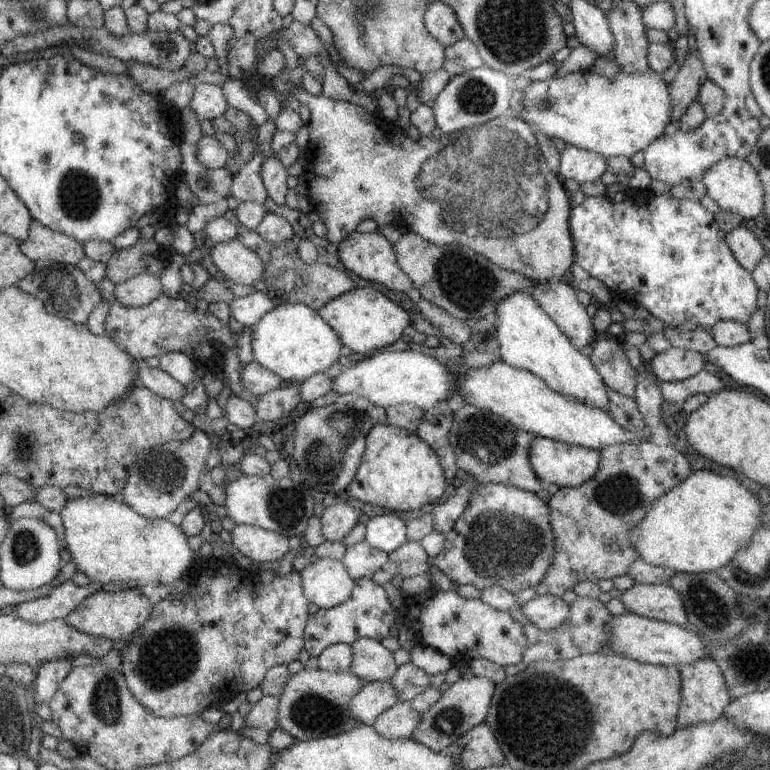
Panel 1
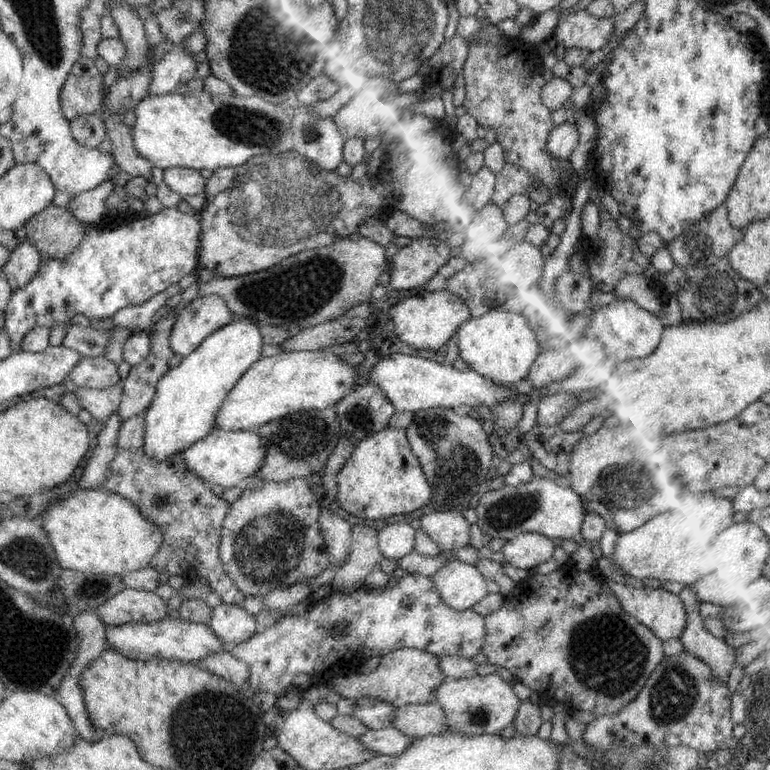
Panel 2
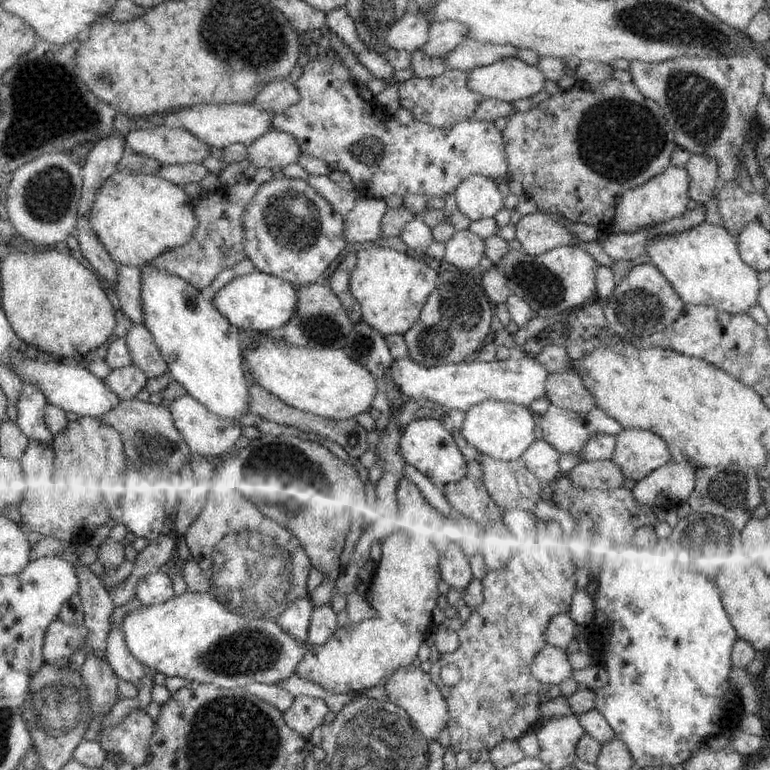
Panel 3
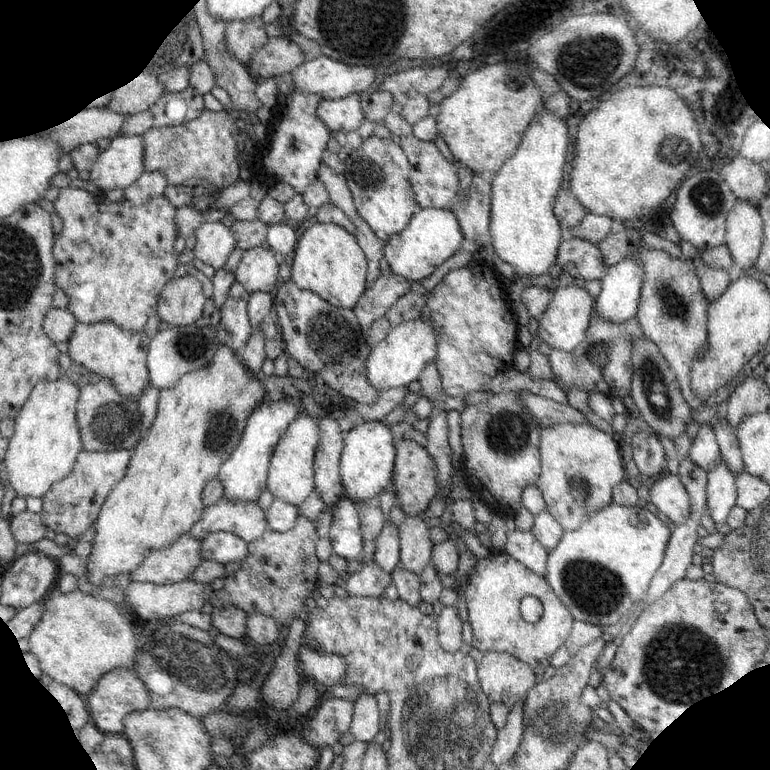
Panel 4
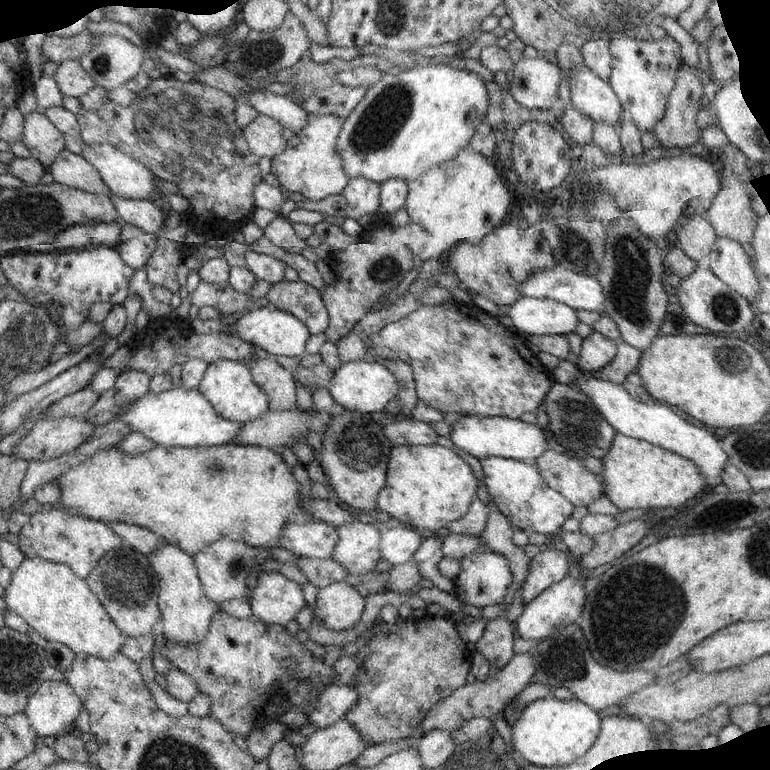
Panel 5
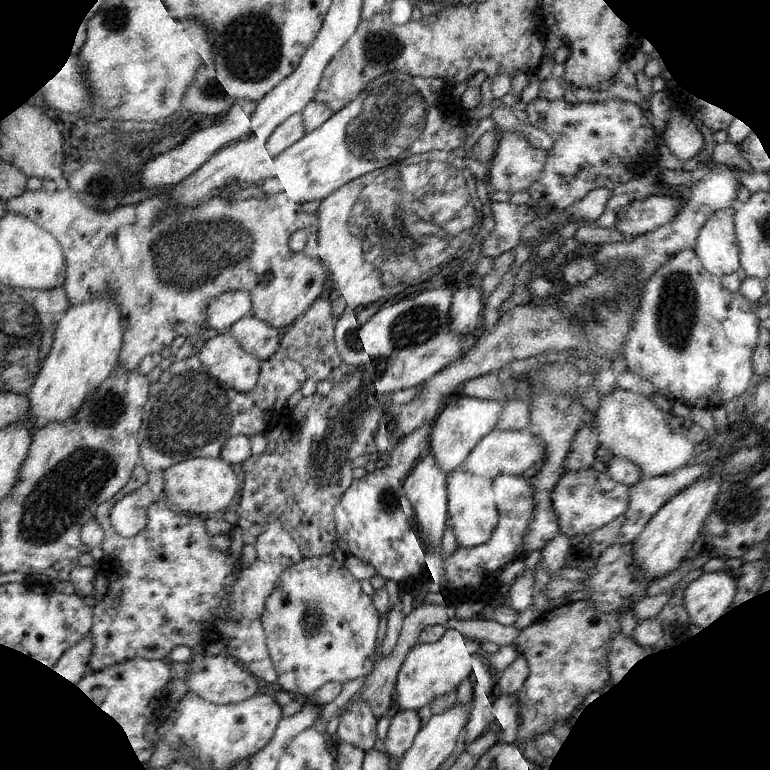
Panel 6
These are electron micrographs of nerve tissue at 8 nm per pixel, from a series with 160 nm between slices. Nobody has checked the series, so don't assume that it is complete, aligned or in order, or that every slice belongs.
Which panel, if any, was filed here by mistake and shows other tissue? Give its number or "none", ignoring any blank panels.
6

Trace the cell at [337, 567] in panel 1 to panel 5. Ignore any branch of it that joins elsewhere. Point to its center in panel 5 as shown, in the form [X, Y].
[340, 606]

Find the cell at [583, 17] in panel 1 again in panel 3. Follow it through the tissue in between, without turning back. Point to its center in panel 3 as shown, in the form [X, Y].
[129, 667]

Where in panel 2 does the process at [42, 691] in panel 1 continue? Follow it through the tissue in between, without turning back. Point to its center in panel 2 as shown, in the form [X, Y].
[715, 652]

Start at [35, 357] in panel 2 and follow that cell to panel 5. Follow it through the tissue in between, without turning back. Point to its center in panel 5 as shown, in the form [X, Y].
[579, 294]

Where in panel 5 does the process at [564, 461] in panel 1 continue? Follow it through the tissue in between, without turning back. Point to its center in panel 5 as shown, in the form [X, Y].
[501, 437]

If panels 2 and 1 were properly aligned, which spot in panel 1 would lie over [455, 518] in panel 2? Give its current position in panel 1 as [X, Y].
[323, 514]

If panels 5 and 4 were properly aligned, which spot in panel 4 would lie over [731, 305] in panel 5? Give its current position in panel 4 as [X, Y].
[710, 186]

